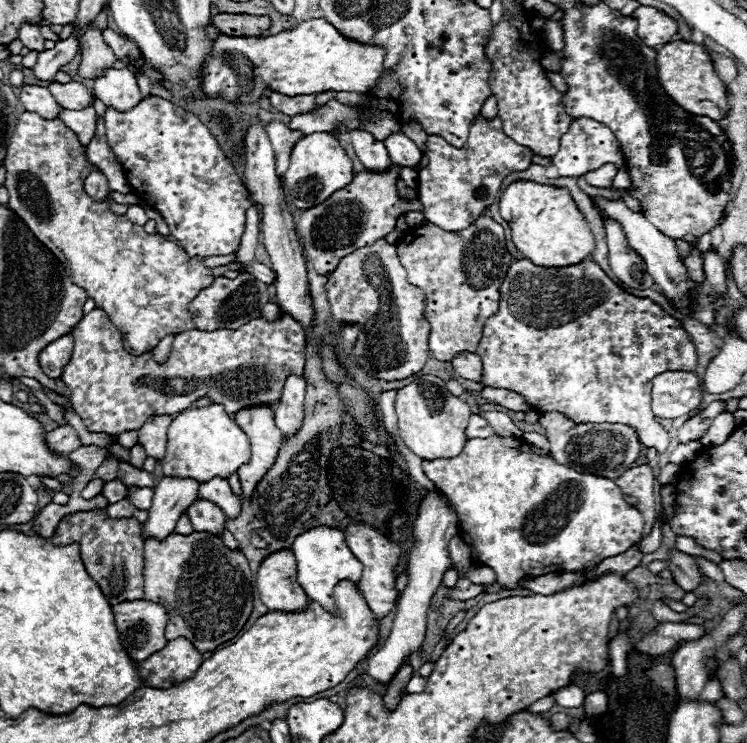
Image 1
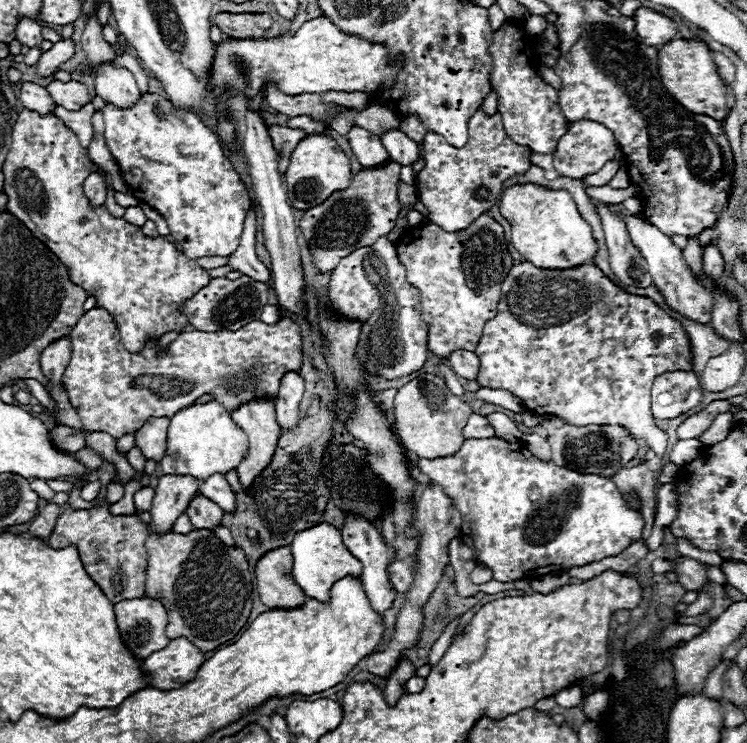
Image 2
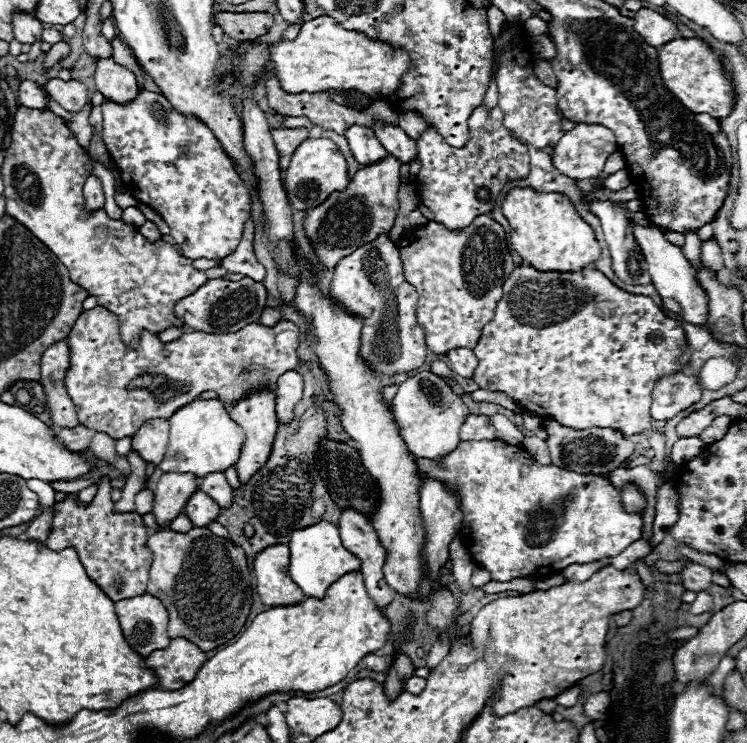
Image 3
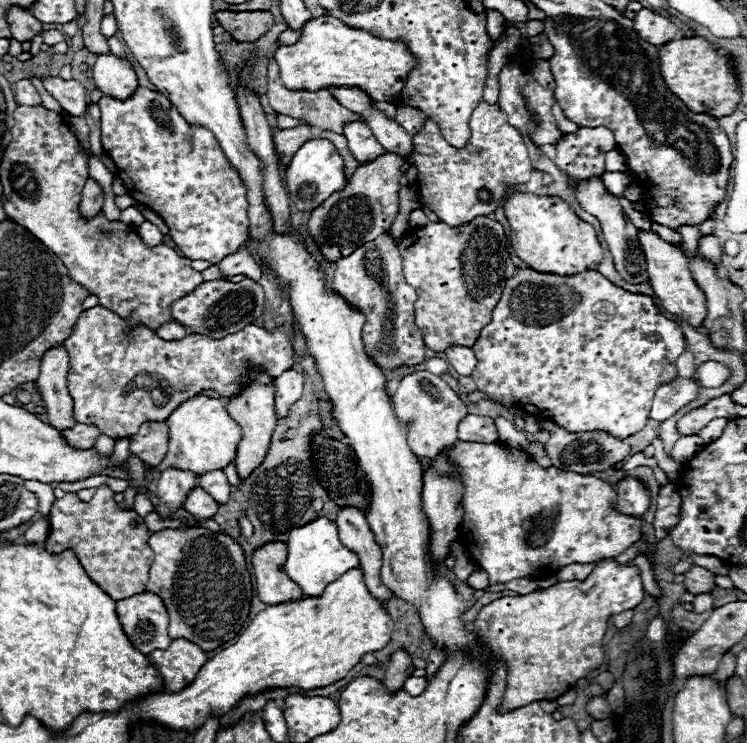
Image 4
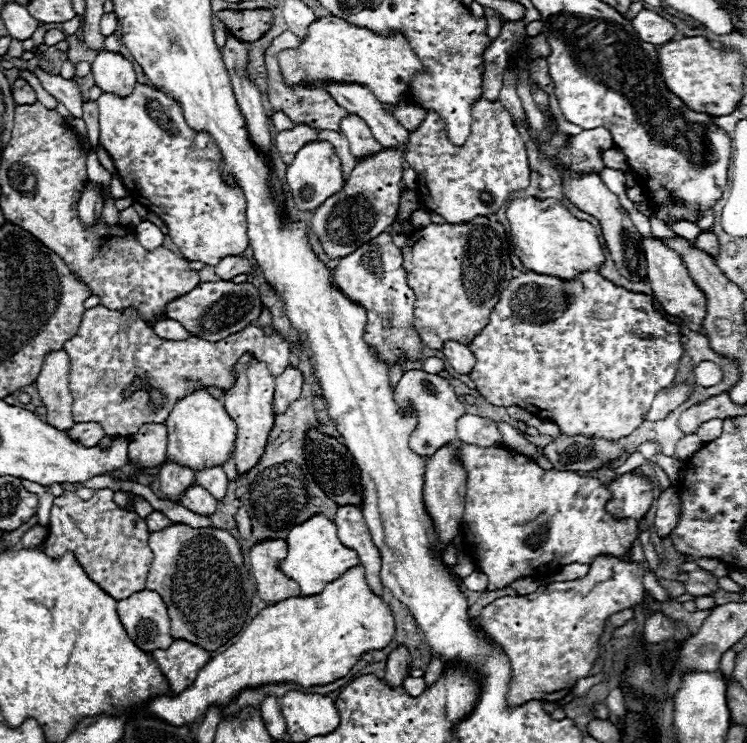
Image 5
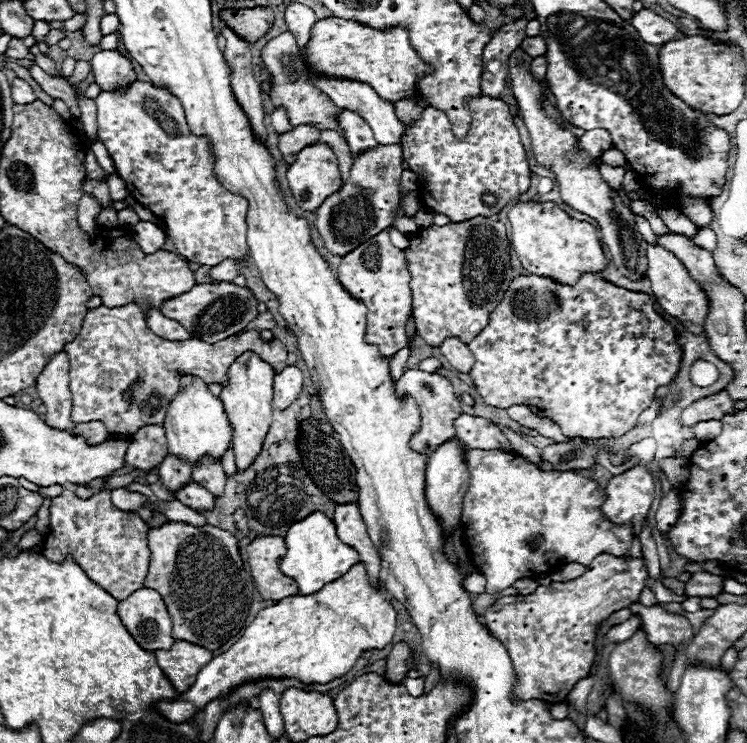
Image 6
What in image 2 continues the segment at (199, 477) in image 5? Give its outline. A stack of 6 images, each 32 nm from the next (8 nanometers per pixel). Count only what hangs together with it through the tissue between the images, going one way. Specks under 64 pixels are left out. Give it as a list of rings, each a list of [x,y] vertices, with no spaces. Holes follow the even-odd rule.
[[[214,474],[214,476],[206,478],[200,484],[198,492],[202,492],[206,498],[214,500],[226,512],[234,510],[234,506],[236,506],[236,496],[234,496],[232,488],[228,486],[228,482],[226,482],[226,478],[222,474]]]

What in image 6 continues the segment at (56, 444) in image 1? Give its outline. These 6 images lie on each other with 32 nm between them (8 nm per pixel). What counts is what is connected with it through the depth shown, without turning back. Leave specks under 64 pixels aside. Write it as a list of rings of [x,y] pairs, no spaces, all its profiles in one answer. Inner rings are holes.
[[[86,422],[86,424],[76,424],[72,428],[72,434],[82,434],[90,444],[100,444],[106,438],[110,438],[110,432],[102,422]]]

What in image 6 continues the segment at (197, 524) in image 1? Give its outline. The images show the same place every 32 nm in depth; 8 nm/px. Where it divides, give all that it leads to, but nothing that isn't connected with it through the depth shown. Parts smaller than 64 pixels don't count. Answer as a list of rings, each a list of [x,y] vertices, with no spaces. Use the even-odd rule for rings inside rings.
[[[188,482],[174,494],[184,506],[194,510],[210,510],[214,506],[214,496],[206,492],[206,488],[202,488],[198,482]]]

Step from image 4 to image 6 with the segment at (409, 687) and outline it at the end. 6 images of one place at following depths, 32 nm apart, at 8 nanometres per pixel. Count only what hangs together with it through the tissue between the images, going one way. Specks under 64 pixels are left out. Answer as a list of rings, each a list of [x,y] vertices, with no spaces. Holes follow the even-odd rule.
[[[406,678],[404,686],[410,696],[422,696],[424,692],[424,678]]]

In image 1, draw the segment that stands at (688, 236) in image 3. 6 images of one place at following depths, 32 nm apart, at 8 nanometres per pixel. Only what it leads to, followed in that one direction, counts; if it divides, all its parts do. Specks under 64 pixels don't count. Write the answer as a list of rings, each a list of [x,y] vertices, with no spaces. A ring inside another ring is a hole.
[[[690,244],[690,250],[688,250],[684,264],[686,264],[692,280],[696,280],[700,284],[704,280],[704,270],[702,270],[702,252],[698,250],[696,244]]]

